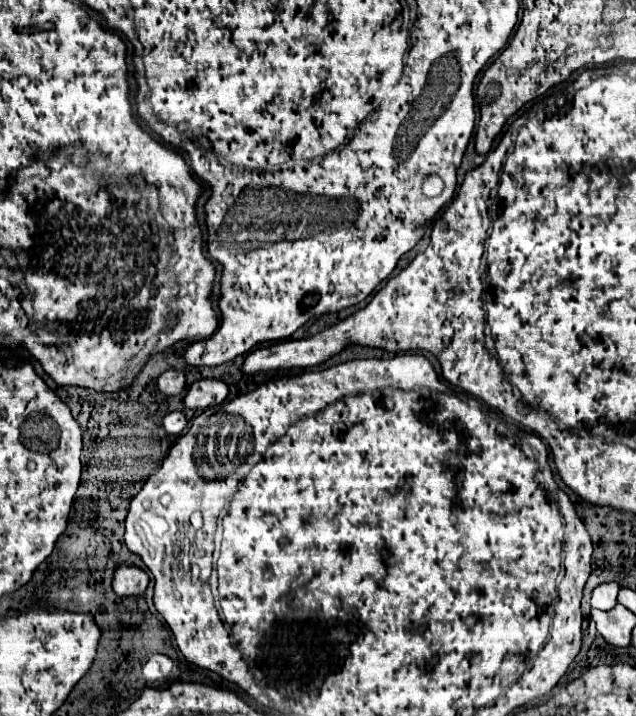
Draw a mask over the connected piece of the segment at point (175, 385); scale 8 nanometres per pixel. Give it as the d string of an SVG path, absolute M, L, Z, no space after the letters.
M166 370L160 378L158 378L158 390L166 396L176 396L186 388L186 376L184 372L178 370Z

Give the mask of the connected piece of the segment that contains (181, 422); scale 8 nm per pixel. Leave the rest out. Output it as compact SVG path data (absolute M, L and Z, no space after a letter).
M170 412L164 418L164 428L166 428L168 434L182 434L186 424L188 424L188 420L186 420L186 416L182 412Z

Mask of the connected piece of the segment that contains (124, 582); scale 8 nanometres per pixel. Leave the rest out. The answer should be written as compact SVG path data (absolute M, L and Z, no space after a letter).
M120 566L114 574L114 592L122 598L126 596L142 596L148 588L148 574L136 566Z

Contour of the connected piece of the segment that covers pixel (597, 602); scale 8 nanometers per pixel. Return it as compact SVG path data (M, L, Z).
M604 582L592 592L592 608L598 610L612 610L616 606L616 596L618 596L620 586L616 582Z

